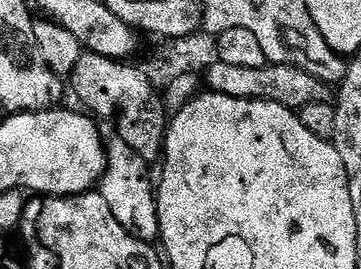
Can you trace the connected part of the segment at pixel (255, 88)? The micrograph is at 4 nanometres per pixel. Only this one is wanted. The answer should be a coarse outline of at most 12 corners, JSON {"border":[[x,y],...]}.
{"border":[[219,61],[212,93],[261,99],[296,112],[331,102],[328,83],[296,66]]}

